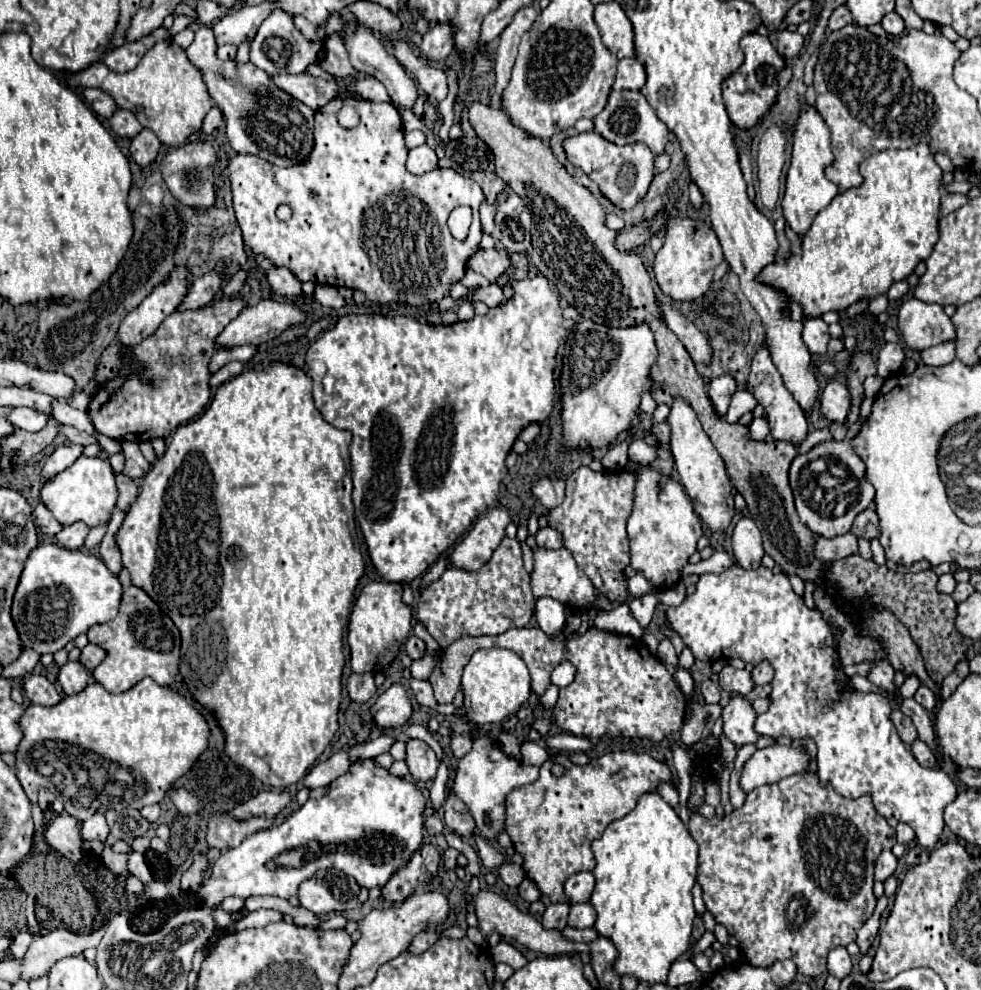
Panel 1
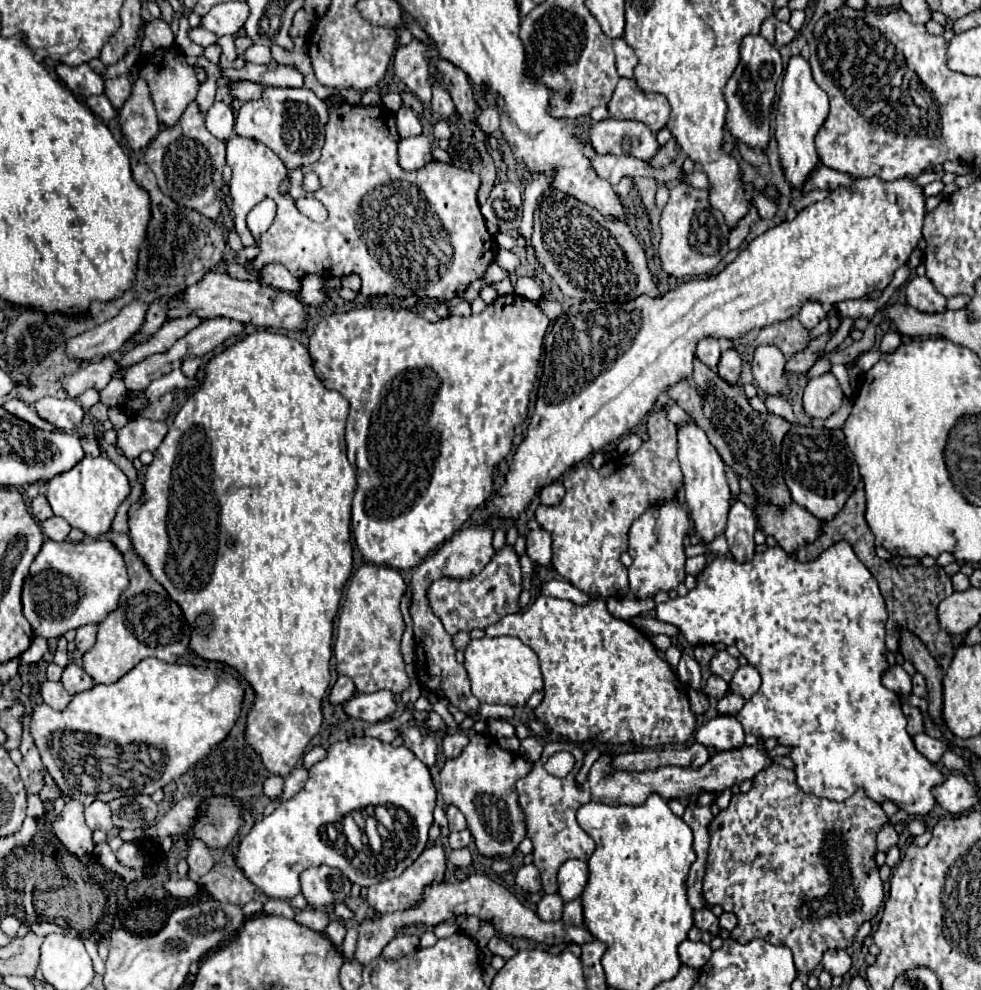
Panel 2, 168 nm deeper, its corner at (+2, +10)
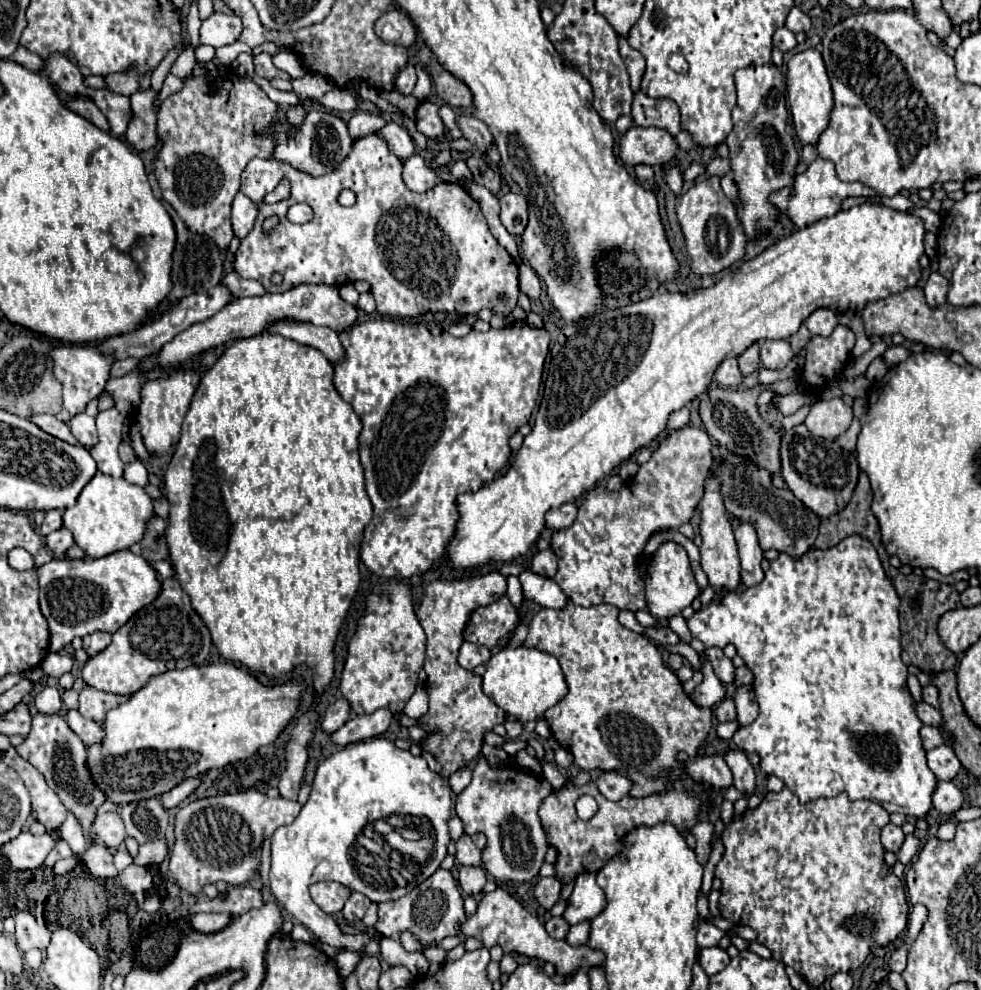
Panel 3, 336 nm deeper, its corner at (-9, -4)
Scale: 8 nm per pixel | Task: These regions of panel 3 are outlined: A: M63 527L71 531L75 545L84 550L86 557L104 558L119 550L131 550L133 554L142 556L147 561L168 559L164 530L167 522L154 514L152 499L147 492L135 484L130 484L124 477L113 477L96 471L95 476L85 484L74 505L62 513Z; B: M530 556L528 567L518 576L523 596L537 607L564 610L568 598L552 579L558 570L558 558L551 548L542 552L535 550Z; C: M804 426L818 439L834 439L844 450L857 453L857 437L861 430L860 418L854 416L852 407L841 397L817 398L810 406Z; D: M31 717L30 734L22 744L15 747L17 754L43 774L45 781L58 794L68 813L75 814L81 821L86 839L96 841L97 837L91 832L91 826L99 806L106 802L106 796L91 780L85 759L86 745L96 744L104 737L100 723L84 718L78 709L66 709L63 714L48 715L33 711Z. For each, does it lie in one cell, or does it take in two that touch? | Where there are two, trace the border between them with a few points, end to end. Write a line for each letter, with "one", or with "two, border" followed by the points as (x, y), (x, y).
A: two, border (154, 514), (145, 523), (143, 535), (127, 548)
B: two, border (528, 566), (535, 573), (552, 578)
C: two, border (854, 416), (847, 429), (835, 439)
D: two, border (63, 714), (68, 727), (85, 745)

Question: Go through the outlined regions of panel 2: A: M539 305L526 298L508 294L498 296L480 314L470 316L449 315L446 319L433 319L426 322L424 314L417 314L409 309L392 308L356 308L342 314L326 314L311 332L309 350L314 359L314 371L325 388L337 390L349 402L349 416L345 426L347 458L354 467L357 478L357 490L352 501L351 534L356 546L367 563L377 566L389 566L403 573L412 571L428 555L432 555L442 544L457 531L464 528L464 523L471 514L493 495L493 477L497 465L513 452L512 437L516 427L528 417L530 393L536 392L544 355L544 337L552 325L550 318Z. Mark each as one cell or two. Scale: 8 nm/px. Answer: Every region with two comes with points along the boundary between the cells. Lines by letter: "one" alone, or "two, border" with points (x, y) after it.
A: one

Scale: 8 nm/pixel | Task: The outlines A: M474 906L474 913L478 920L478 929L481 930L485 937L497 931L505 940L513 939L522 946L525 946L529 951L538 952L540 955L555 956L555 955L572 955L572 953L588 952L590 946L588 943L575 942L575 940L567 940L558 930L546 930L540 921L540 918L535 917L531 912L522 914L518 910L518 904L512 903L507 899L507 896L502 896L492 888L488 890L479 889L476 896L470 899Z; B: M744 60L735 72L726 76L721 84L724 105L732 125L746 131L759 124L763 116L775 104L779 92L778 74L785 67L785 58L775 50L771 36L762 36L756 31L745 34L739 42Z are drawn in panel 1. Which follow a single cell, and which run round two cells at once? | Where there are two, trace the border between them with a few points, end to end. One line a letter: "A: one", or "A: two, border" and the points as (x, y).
A: one
B: one

